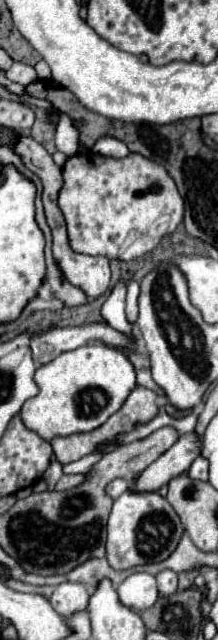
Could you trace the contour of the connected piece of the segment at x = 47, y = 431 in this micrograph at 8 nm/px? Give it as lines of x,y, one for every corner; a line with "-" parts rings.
92,343
88,347
62,353
52,363
38,367
34,381
40,391
22,405
20,417
30,431
50,441
58,435
94,431
106,423
136,387
136,371
120,349

